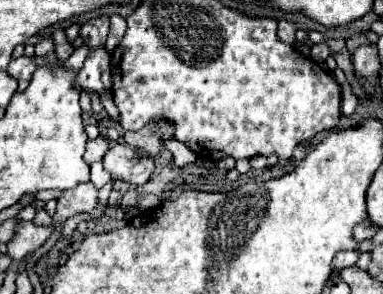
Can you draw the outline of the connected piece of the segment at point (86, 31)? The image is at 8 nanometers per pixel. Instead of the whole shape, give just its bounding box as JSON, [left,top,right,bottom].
[80,16,108,50]

